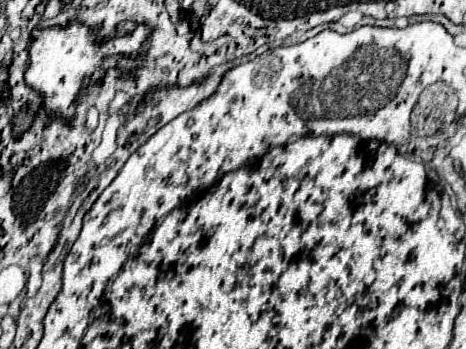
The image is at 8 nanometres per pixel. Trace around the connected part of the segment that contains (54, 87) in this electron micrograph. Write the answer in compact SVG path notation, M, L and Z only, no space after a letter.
M71 23L67 27L51 27L51 29L35 29L35 41L29 47L31 65L25 73L27 85L35 87L45 97L47 113L61 113L63 117L71 117L75 111L75 97L83 85L95 83L93 71L99 69L107 57L115 55L129 55L139 57L143 55L143 41L149 37L151 29L147 25L139 25L133 33L123 37L113 37L109 43L97 45L95 35L81 23Z

